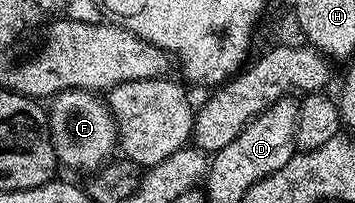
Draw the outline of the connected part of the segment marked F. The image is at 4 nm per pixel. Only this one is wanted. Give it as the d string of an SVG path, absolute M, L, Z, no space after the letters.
M63 90L54 95L48 111L48 126L54 140L56 159L71 168L94 172L102 169L114 157L118 133L111 111L92 91Z

